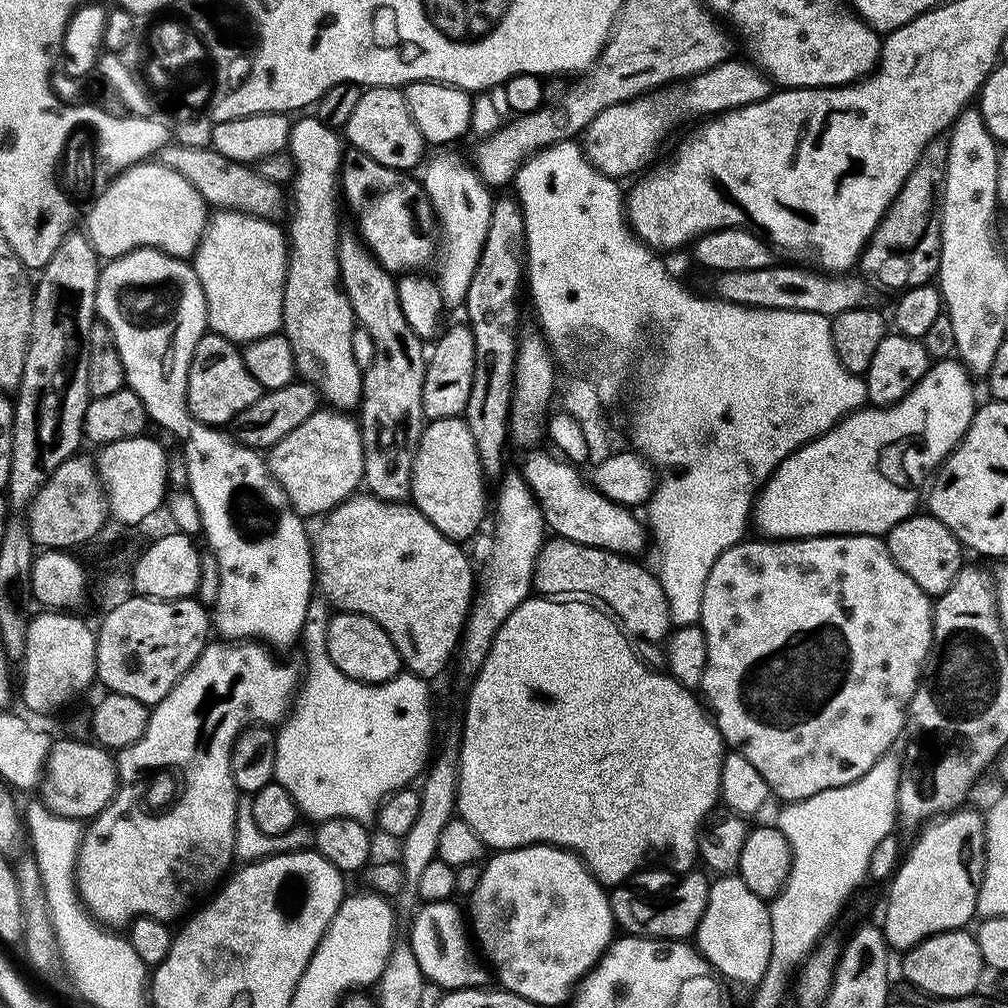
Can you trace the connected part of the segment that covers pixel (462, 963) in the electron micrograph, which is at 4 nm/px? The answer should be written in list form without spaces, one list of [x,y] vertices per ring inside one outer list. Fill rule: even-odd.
[[[446,900],[423,903],[413,917],[415,920],[408,942],[418,958],[419,968],[429,983],[445,991],[483,987],[487,983],[486,974],[474,960],[463,911],[459,911],[455,904]]]

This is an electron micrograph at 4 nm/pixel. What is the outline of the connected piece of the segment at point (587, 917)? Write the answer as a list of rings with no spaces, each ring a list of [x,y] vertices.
[[[528,844],[525,848],[497,851],[487,857],[483,870],[478,886],[467,901],[466,912],[470,917],[471,935],[492,963],[500,979],[499,987],[538,1006],[560,1004],[564,999],[565,1003],[614,939],[612,907],[605,885],[588,871],[577,853],[552,844]]]

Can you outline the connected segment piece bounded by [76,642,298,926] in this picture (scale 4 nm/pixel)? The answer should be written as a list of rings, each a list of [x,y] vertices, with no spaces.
[[[209,643],[203,654],[196,659],[191,670],[173,686],[170,694],[166,694],[166,698],[159,700],[151,709],[146,734],[142,734],[142,738],[138,738],[138,742],[119,749],[118,755],[115,757],[116,775],[121,781],[132,781],[129,784],[121,783],[117,787],[116,794],[112,797],[111,802],[98,815],[93,816],[87,827],[83,829],[80,853],[76,855],[76,891],[79,892],[84,907],[104,926],[116,926],[112,924],[128,926],[137,916],[149,916],[165,922],[172,922],[175,916],[181,915],[180,917],[183,917],[193,907],[191,904],[199,896],[205,895],[204,897],[207,897],[225,879],[226,873],[233,867],[236,855],[235,824],[238,793],[234,782],[234,774],[230,770],[232,747],[245,728],[253,724],[276,726],[287,717],[298,691],[298,676],[296,680],[295,670],[288,664],[279,664],[268,654],[269,649],[259,643],[219,643]]]

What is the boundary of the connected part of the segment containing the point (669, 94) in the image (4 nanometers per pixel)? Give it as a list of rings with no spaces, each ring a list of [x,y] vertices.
[[[729,58],[716,68],[693,75],[675,86],[653,90],[630,100],[612,102],[601,107],[582,133],[584,155],[602,174],[613,178],[635,177],[641,170],[649,167],[648,162],[656,147],[679,120],[694,112],[719,114],[730,108],[750,106],[754,102],[762,102],[773,91],[772,81],[755,64],[744,58]]]

